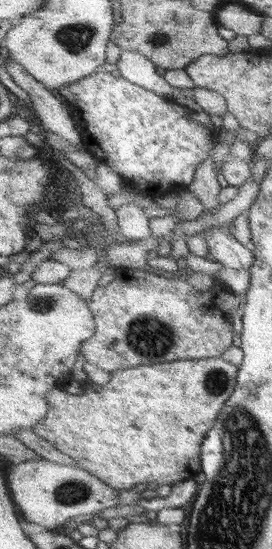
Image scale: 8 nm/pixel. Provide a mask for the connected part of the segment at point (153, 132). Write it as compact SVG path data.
M101 69L83 82L71 86L70 91L74 92L77 96L77 102L72 103L71 106L74 108L74 112L76 112L76 120L82 126L85 144L84 148L98 157L101 162L108 163L116 172L119 172L129 186L136 188L141 194L149 195L152 199L166 196L166 194L170 194L170 192L179 192L184 188L188 188L188 186L196 180L201 164L207 162L213 153L211 130L204 123L199 123L192 116L188 106L181 105L176 102L176 100L171 100L169 97L162 96L157 92L134 84L123 75L121 77L112 76L112 74L106 73L106 71Z

